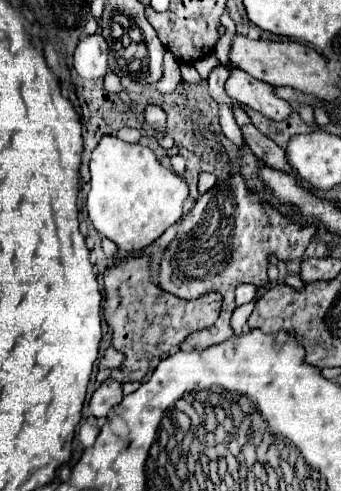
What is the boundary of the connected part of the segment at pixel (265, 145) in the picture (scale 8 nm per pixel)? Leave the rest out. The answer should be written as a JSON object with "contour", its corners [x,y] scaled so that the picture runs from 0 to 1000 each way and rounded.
{"contour":[[[692,212],[692,216],[680,220],[680,228],[686,228],[686,240],[692,240],[692,248],[698,248],[704,265],[710,265],[716,289],[721,289],[721,293],[733,297],[733,305],[757,318],[757,326],[774,330],[774,334],[786,334],[786,338],[798,338],[798,342],[821,342],[821,346],[856,354],[862,346],[845,342],[839,322],[833,322],[833,305],[827,305],[821,297],[809,297],[798,285],[774,281],[774,273],[762,273],[762,269],[739,257],[739,248],[733,248],[727,232],[716,228],[716,220]]]}

